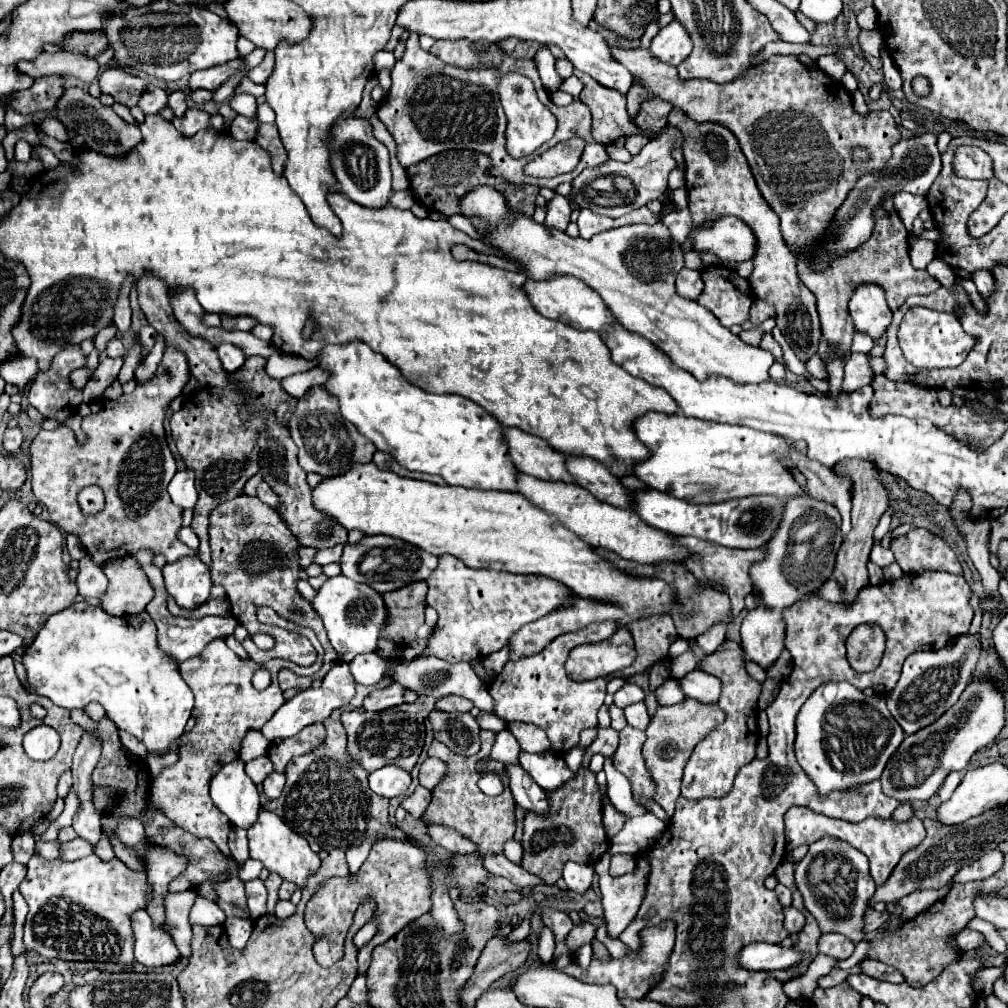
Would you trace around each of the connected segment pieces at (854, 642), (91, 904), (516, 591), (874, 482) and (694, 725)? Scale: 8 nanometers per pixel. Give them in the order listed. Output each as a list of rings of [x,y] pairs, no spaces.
[[[865,623],[856,627],[846,640],[851,667],[856,671],[874,671],[885,650],[885,642],[886,636],[878,625]]]
[[[34,853],[32,859],[28,861],[28,875],[20,883],[20,893],[30,907],[24,923],[24,945],[28,951],[36,951],[44,957],[58,957],[68,961],[134,963],[130,913],[146,907],[148,883],[142,871],[132,871],[116,857],[112,861],[100,861],[96,855],[88,855],[68,863],[60,857],[48,861],[42,855]]]
[[[452,555],[438,557],[438,567],[426,583],[426,603],[438,611],[438,623],[422,655],[434,655],[448,663],[484,659],[486,655],[502,649],[522,625],[548,615],[566,599],[566,587],[554,579],[472,569]]]
[[[846,459],[842,463],[838,463],[834,467],[834,471],[838,475],[844,475],[852,481],[852,531],[844,537],[844,543],[838,551],[838,557],[836,557],[836,569],[832,573],[832,577],[844,587],[846,591],[846,597],[844,601],[850,603],[854,601],[856,593],[868,585],[868,569],[866,569],[866,561],[868,561],[868,555],[872,551],[872,533],[882,517],[882,513],[886,511],[888,507],[888,495],[886,495],[886,489],[878,477],[878,469],[874,467],[874,463],[870,461],[862,461],[862,459]]]
[[[686,699],[682,703],[670,705],[670,707],[658,707],[656,715],[652,717],[648,729],[646,729],[646,743],[642,747],[642,755],[646,759],[646,769],[650,771],[652,779],[658,785],[658,791],[654,795],[654,801],[664,807],[668,815],[674,813],[676,799],[680,797],[680,781],[686,761],[692,755],[692,749],[718,725],[722,725],[726,719],[724,711],[718,705],[704,705],[694,699]]]

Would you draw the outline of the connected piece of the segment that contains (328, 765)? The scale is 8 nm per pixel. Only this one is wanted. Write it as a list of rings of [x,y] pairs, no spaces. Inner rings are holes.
[[[326,719],[326,741],[316,751],[296,757],[286,767],[286,787],[280,799],[264,805],[304,839],[314,837],[320,849],[358,847],[358,837],[412,841],[402,829],[390,825],[388,803],[368,787],[368,773],[346,753],[346,731],[340,721]]]

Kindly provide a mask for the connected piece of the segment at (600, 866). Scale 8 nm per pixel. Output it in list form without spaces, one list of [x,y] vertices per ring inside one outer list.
[[[602,855],[602,859],[594,865],[594,871],[600,877],[598,883],[602,891],[608,937],[616,939],[636,917],[638,907],[644,899],[644,879],[648,875],[648,863],[644,859],[638,859],[636,871],[622,877],[610,877],[608,863],[610,857]]]

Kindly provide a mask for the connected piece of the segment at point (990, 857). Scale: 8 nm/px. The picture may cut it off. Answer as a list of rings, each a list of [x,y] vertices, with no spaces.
[[[986,849],[986,853],[976,859],[976,863],[968,863],[968,867],[962,867],[956,873],[956,879],[952,879],[954,883],[966,883],[966,881],[978,881],[978,879],[986,879],[988,875],[994,875],[998,872],[1004,863],[1003,853],[999,849]]]

